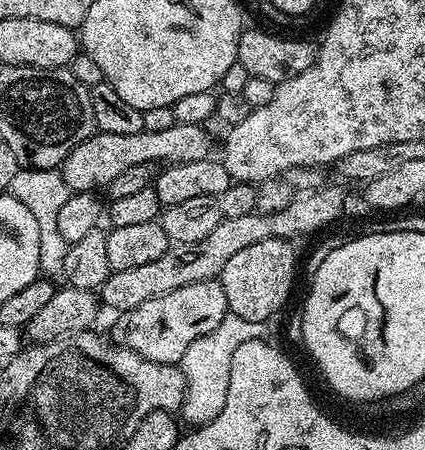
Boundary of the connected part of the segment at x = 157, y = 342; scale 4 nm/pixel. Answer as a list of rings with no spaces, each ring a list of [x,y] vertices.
[[[221,280],[188,283],[188,287],[168,291],[168,295],[156,295],[140,303],[140,307],[132,307],[132,311],[117,314],[113,318],[112,340],[114,344],[136,351],[149,361],[178,365],[184,359],[184,351],[188,351],[200,335],[208,335],[208,331],[220,327],[227,312]]]

